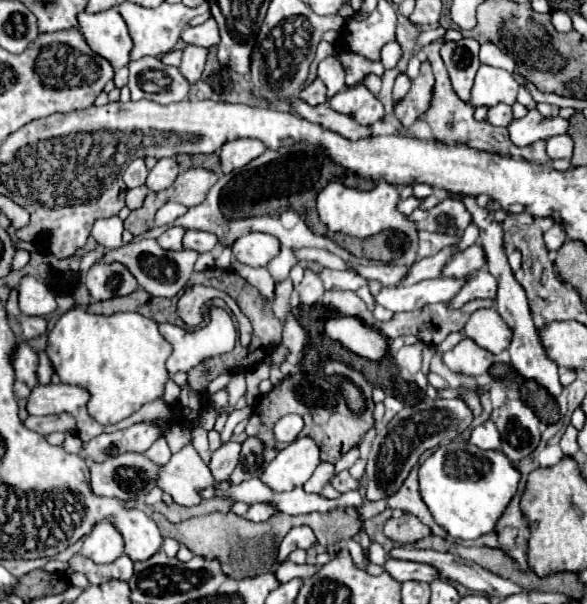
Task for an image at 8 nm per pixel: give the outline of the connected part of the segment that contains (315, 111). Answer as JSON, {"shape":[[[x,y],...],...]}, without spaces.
{"shape":[[[297,98],[289,100],[291,106],[297,110],[297,114],[309,122],[321,124],[325,130],[337,132],[343,138],[351,138],[351,140],[359,140],[359,138],[371,138],[373,130],[371,126],[359,126],[353,118],[347,118],[345,114],[339,114],[335,110],[331,110],[327,104],[321,106],[309,106]]]}

